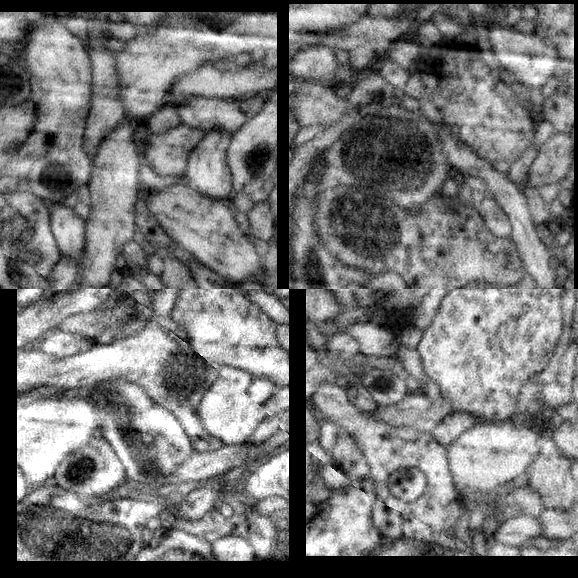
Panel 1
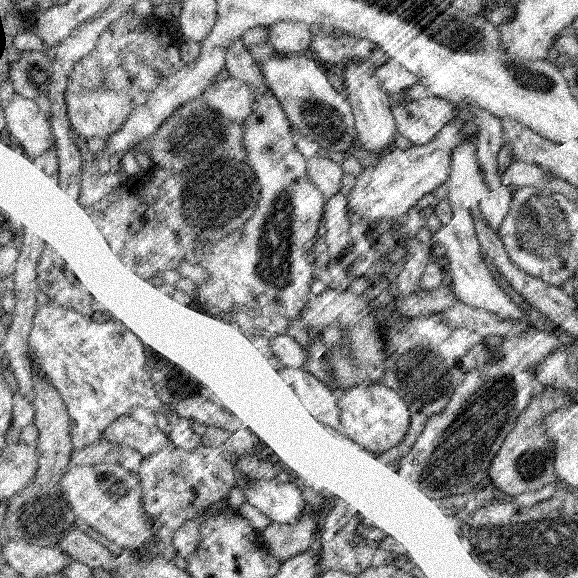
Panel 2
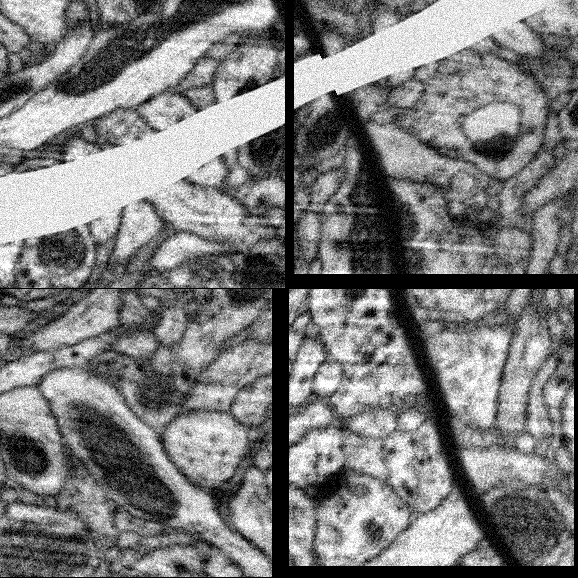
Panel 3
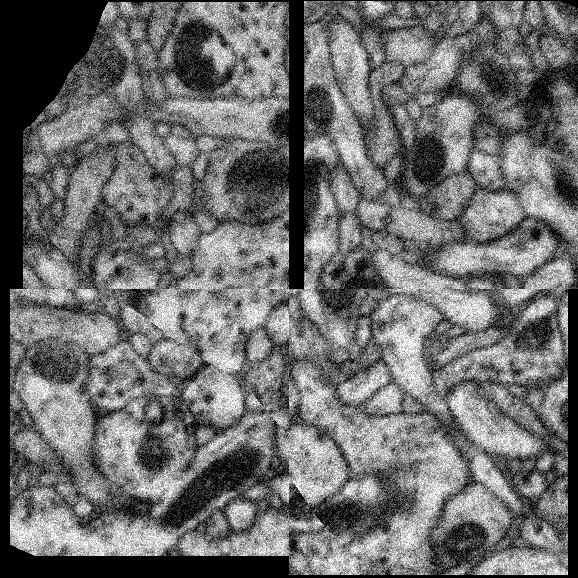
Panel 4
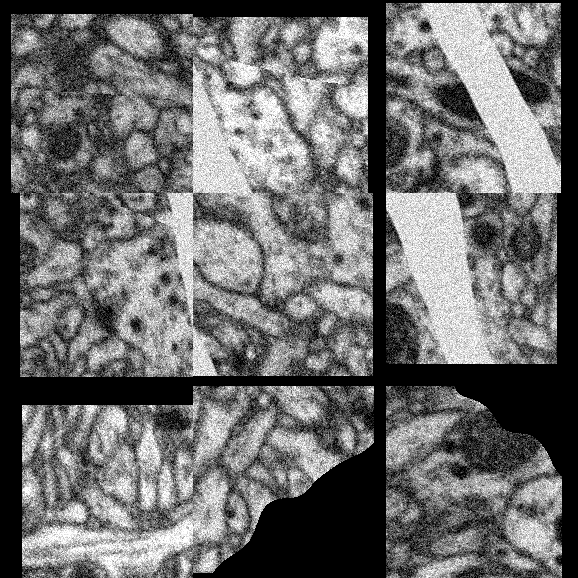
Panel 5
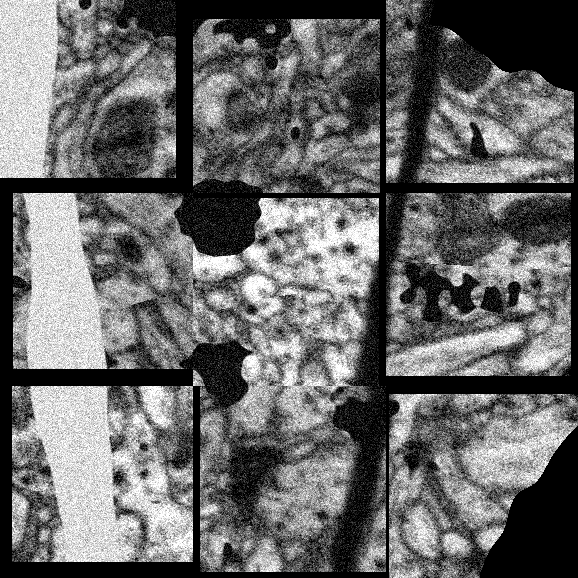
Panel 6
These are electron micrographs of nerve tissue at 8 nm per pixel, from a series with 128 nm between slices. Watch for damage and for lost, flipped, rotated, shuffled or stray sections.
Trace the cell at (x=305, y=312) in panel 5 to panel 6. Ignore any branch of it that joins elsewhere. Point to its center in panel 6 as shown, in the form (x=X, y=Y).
(x=169, y=361)

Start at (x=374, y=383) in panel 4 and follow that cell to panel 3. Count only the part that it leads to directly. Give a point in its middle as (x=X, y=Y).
(x=173, y=322)

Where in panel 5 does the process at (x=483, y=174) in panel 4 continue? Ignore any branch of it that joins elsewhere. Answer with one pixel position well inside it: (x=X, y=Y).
(x=140, y=148)

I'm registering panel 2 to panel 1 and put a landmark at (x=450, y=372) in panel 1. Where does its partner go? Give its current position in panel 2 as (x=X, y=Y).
(x=128, y=407)

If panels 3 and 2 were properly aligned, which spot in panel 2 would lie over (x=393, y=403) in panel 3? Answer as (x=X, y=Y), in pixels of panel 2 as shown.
(x=200, y=421)

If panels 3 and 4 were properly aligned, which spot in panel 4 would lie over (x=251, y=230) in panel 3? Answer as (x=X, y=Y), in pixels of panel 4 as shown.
(x=397, y=259)

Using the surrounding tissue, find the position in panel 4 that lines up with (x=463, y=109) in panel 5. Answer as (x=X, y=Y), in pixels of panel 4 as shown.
(x=226, y=457)

